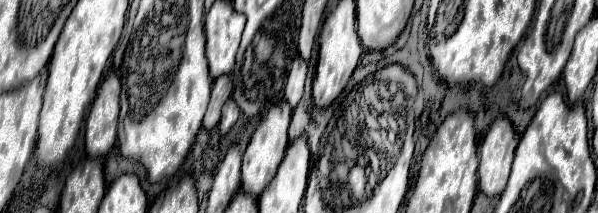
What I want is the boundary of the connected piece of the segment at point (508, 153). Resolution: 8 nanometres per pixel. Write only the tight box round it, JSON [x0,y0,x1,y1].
[478,117,519,197]

